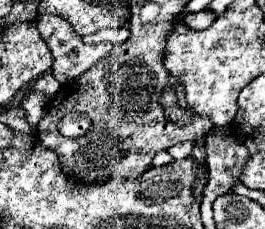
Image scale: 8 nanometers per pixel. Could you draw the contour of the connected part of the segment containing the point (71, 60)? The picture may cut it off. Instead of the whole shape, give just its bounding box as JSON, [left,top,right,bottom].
[36,16,112,84]

